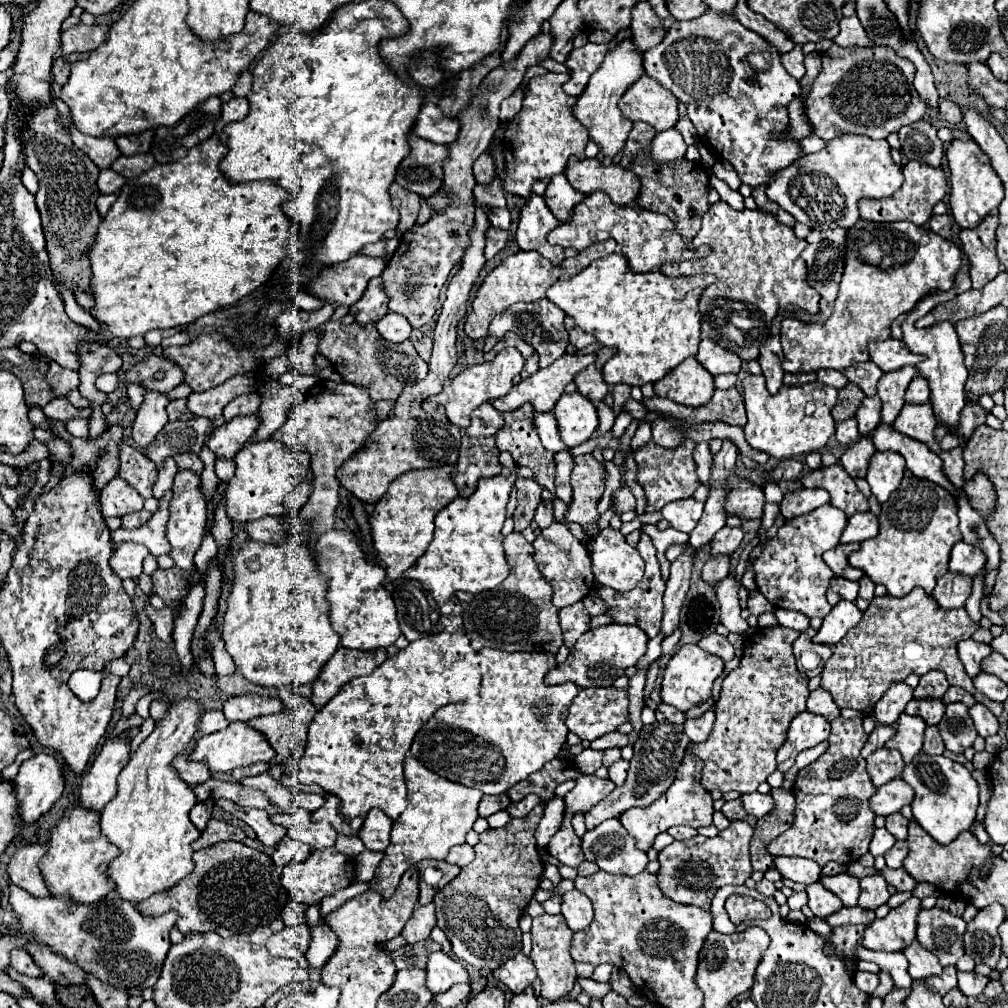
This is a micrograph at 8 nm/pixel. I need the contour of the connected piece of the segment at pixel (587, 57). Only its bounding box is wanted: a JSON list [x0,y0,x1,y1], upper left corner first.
[564,42,608,96]

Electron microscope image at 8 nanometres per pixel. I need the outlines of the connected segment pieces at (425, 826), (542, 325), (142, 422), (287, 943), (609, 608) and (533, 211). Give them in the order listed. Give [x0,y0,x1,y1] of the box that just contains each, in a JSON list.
[[370,756,484,900],[484,298,568,368],[132,392,168,452],[268,924,312,956],[594,534,666,638],[516,196,564,266]]

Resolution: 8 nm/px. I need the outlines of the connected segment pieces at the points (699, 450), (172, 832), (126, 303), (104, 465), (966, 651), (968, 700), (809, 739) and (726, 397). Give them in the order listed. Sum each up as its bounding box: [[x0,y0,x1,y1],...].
[[694,442,714,488],[100,700,200,906],[88,134,298,338],[47,418,122,492],[958,638,992,678],[942,686,976,708],[776,712,830,772],[642,388,746,426]]

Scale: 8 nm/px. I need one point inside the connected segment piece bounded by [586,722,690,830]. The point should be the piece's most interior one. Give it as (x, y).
(660, 747)

